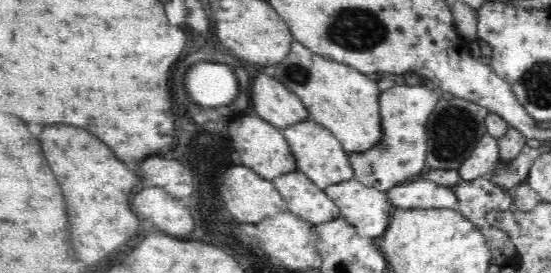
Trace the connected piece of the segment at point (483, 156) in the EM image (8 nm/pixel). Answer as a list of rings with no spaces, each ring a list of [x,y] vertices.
[[[484,132],[481,139],[478,139],[476,148],[458,167],[460,178],[471,181],[485,177],[485,175],[492,175],[494,165],[499,157],[498,140],[491,136],[489,132]]]

